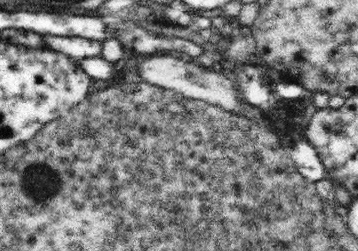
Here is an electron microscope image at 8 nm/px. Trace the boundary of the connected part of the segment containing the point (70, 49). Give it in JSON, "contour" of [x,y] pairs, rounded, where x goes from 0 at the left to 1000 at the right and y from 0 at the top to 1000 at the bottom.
{"contour":[[[115,143],[128,195],[168,207],[212,243],[235,231],[285,231],[285,167],[246,163],[218,147]]]}

